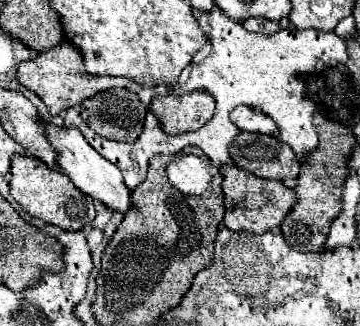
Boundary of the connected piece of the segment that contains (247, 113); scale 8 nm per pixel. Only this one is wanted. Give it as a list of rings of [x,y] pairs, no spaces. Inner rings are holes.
[[[239,106],[231,112],[231,120],[247,132],[257,132],[257,134],[275,134],[277,132],[277,124],[273,124],[273,120],[269,116],[265,116],[263,112],[255,112],[249,106]]]

